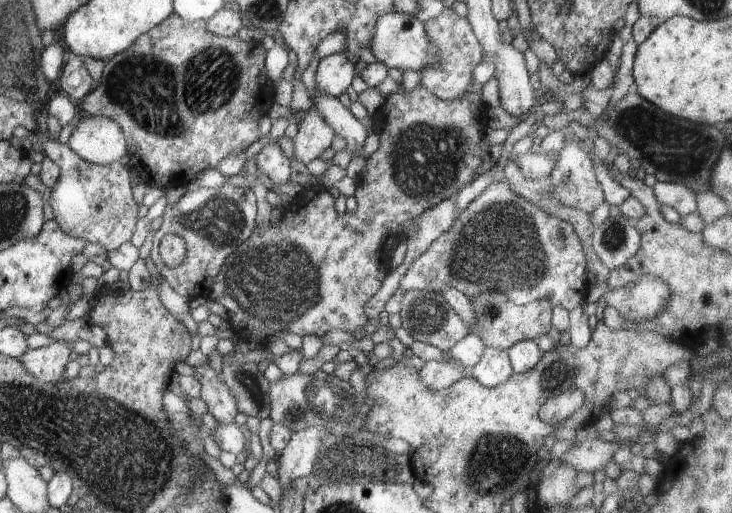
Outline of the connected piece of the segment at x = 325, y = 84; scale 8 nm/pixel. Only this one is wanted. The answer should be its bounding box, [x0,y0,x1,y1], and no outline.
[315,53,356,99]

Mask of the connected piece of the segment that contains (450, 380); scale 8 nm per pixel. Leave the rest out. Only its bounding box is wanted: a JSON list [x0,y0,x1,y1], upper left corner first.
[419,360,471,391]

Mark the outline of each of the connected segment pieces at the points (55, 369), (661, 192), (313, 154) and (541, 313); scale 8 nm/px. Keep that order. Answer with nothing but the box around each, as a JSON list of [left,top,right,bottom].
[[19,341,71,383],[652,182,697,217],[293,107,336,165],[469,291,554,351]]

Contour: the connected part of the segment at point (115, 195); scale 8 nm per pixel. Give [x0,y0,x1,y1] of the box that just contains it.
[32,129,138,251]

